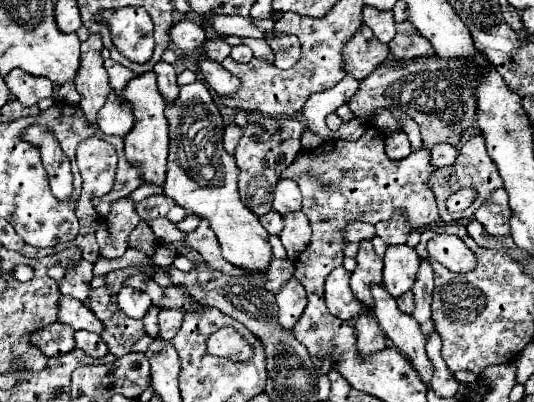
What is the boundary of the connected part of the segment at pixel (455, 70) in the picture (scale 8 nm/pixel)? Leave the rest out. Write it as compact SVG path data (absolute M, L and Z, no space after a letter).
M484 52L466 58L442 58L420 56L398 66L394 60L380 64L366 80L362 80L358 92L348 100L356 118L368 120L378 108L396 108L406 112L422 132L422 144L434 148L438 144L452 144L460 148L476 130L476 94L474 88L482 74L490 68Z

